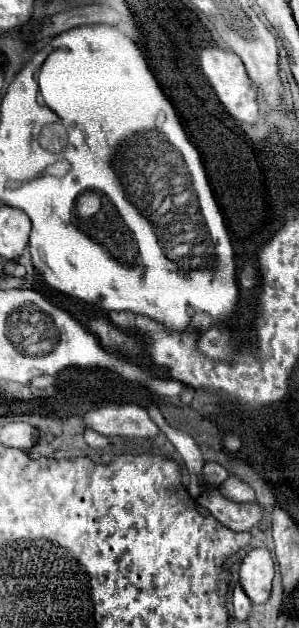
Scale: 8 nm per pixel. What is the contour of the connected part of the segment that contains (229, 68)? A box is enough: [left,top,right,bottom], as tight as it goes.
[200,48,258,122]

